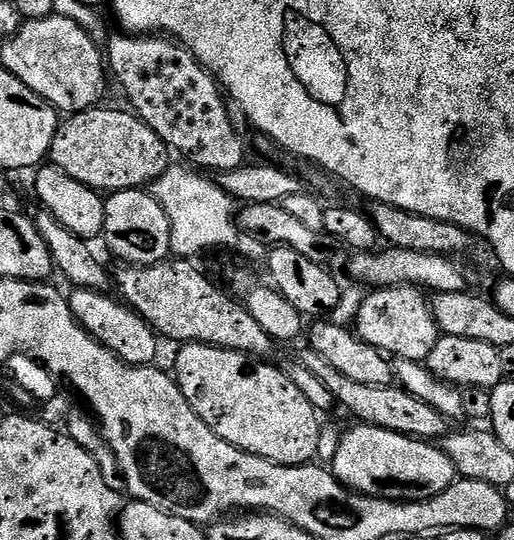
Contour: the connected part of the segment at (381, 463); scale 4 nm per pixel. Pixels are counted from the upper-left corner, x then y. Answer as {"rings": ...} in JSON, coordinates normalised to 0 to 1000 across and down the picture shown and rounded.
{"rings":[[[696,781],[663,807],[663,822],[644,856],[656,889],[698,917],[737,917],[745,924],[794,928],[837,924],[887,894],[893,881],[877,846],[856,826],[823,813],[802,813],[753,794]]]}

